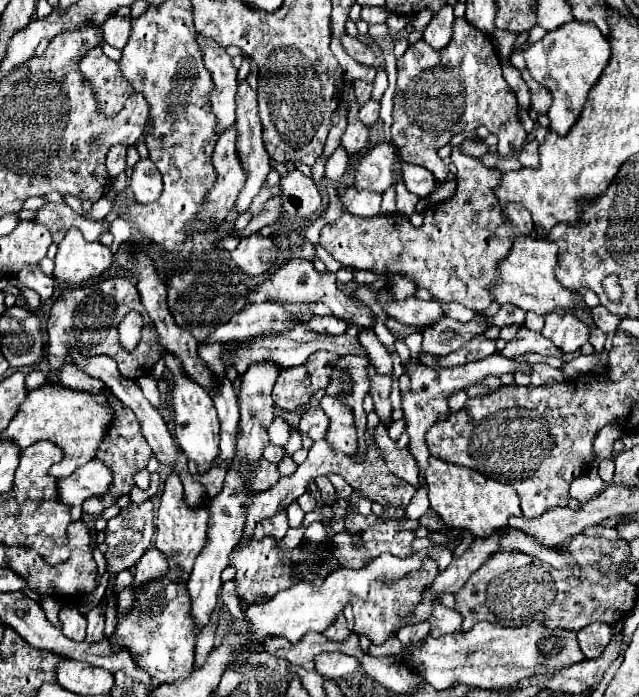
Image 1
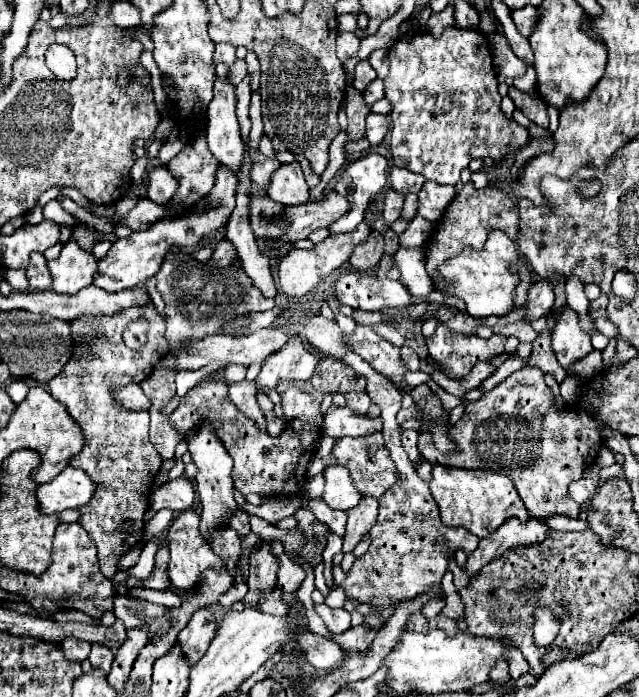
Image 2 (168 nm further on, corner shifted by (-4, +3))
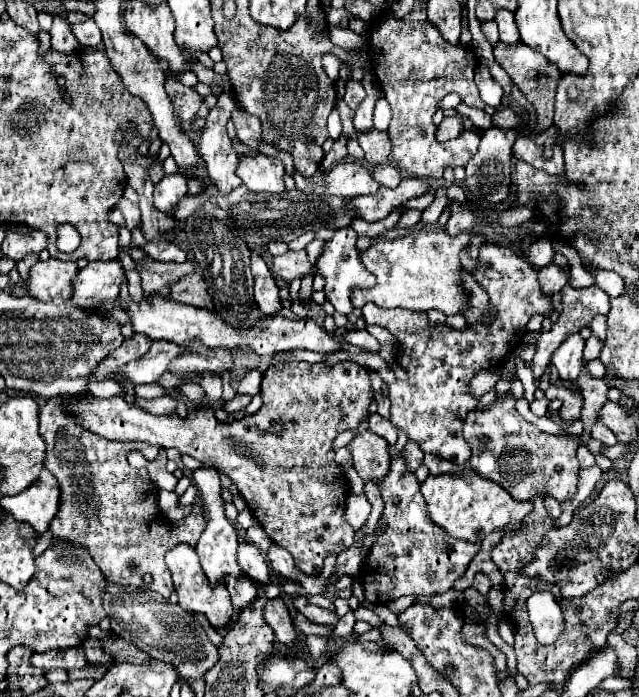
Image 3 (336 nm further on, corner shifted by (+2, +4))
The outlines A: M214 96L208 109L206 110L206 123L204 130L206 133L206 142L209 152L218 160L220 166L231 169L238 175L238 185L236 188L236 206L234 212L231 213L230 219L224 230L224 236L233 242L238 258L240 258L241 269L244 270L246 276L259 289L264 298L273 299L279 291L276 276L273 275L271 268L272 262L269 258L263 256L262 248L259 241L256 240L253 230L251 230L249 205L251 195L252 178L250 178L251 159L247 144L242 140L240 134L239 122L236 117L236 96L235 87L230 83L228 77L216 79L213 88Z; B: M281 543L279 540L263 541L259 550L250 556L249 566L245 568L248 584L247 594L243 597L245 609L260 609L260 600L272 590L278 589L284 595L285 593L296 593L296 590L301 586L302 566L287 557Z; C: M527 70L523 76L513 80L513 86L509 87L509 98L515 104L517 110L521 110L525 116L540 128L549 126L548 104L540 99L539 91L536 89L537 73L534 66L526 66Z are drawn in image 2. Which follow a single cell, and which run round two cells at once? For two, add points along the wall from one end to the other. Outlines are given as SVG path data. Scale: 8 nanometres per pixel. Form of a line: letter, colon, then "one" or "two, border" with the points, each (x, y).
A: two, border (247, 150), (243, 153), (243, 163), (239, 167), (238, 174)
B: two, border (270, 542), (269, 551), (275, 557), (278, 566), (276, 570), (276, 586), (278, 588)
C: two, border (513, 86), (526, 92), (539, 98)

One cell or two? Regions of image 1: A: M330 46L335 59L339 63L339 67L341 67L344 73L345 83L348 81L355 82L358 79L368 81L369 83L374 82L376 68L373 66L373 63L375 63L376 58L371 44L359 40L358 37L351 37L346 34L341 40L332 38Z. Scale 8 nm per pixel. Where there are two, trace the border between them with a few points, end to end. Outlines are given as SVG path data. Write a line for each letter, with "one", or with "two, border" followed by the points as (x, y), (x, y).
A: two, border (340, 40), (341, 46), (353, 58), (358, 62), (372, 66)

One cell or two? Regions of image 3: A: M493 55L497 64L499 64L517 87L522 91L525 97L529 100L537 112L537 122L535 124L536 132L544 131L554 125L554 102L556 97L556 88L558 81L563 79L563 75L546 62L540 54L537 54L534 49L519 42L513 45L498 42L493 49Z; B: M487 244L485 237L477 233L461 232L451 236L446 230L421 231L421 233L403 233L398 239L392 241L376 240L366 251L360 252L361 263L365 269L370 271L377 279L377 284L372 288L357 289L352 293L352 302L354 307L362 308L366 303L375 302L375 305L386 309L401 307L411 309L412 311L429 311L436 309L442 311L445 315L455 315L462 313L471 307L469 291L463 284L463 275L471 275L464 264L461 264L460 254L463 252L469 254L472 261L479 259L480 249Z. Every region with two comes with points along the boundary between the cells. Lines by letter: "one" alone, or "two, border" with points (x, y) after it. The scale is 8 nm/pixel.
A: one
B: one

